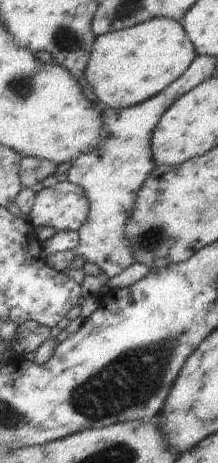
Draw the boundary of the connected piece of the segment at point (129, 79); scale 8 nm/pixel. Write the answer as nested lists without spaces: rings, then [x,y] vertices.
[[[155,18],[96,37],[85,78],[101,103],[111,109],[130,108],[164,92],[197,58],[198,52],[182,23],[169,18]]]

